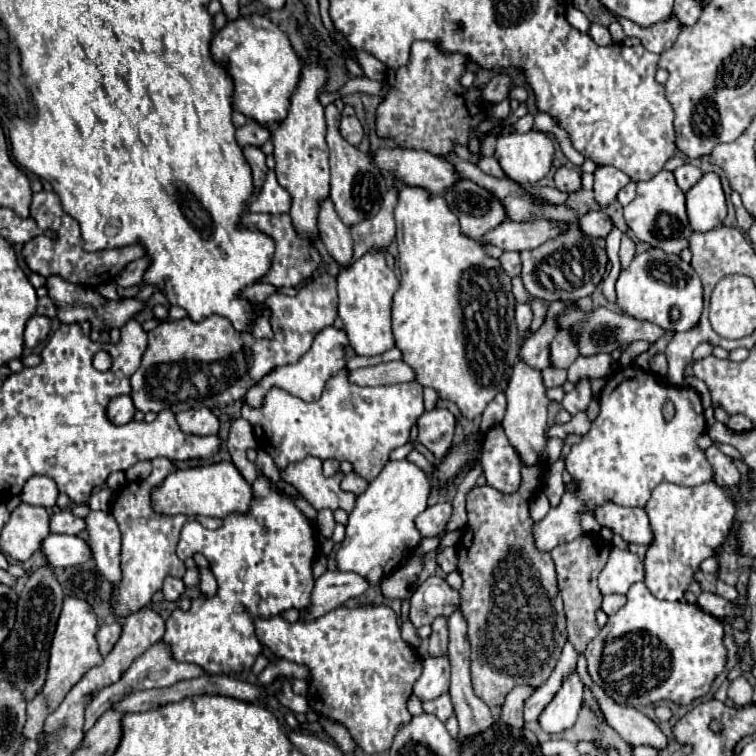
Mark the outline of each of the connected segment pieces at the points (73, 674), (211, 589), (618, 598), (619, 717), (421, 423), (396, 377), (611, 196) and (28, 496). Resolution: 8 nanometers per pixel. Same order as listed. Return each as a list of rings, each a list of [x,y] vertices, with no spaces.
[[[66,597],[62,613],[58,617],[52,645],[50,645],[50,663],[48,663],[44,687],[28,703],[28,721],[24,725],[24,737],[38,739],[38,735],[42,733],[46,717],[58,709],[58,705],[64,701],[68,691],[84,677],[86,671],[90,671],[92,667],[98,667],[102,663],[102,657],[98,653],[98,645],[94,639],[96,631],[98,631],[98,623],[96,623],[96,617],[94,617],[90,605],[82,599]]]
[[[198,567],[198,571],[200,571],[200,591],[204,595],[214,595],[216,593],[216,579],[214,579],[212,571],[206,567]]]
[[[606,595],[602,601],[602,609],[606,615],[616,613],[626,603],[626,595]]]
[[[580,653],[578,655],[578,675],[582,677],[584,685],[594,693],[594,699],[598,699],[608,725],[632,747],[636,745],[650,745],[656,749],[666,749],[668,747],[668,737],[662,733],[662,729],[644,713],[640,713],[634,707],[622,707],[614,703],[600,687],[596,687],[586,671],[586,659]]]
[[[432,409],[418,419],[418,441],[436,457],[444,457],[452,445],[456,417],[448,409]]]
[[[404,361],[380,363],[374,367],[354,369],[350,373],[350,381],[356,385],[388,385],[388,383],[406,383],[414,379],[416,371],[412,371],[412,367],[408,367],[408,363]]]
[[[604,165],[598,167],[594,171],[594,197],[596,201],[606,207],[610,201],[616,199],[616,193],[626,187],[632,179],[628,179],[628,175],[624,175],[624,171],[612,167],[612,165]]]
[[[34,475],[26,481],[22,493],[20,493],[20,501],[28,503],[28,505],[42,505],[42,507],[52,507],[56,503],[58,497],[58,489],[56,483],[46,477],[46,475]]]

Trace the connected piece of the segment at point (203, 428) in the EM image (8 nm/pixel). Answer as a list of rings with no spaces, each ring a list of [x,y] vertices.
[[[206,407],[202,409],[192,409],[192,411],[182,411],[176,415],[178,417],[178,425],[184,433],[190,435],[216,435],[218,433],[218,419],[214,417],[214,413]]]

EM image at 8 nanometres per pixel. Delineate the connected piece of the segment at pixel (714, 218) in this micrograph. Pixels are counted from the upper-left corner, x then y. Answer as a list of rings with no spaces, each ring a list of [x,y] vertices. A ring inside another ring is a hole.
[[[710,171],[686,193],[686,209],[694,231],[710,231],[726,217],[726,197],[720,177]]]

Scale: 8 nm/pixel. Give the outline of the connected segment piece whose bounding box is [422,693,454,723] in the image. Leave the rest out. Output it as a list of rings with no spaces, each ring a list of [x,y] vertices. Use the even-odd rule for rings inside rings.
[[[444,693],[444,695],[440,695],[438,699],[432,699],[432,701],[424,701],[422,703],[422,707],[424,707],[424,711],[426,713],[432,713],[432,715],[436,715],[440,721],[448,721],[448,717],[452,717],[454,715],[454,707],[452,707],[452,701],[450,701],[450,695],[448,693]]]

